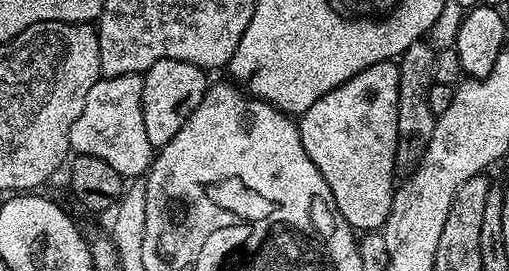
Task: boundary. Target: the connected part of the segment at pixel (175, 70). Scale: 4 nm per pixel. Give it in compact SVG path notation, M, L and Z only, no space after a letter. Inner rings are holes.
M161 59L153 63L146 73L142 74L143 90L141 91L141 107L145 119L145 135L149 139L152 150L158 151L185 127L189 115L201 103L209 88L208 74L192 61L181 59Z

